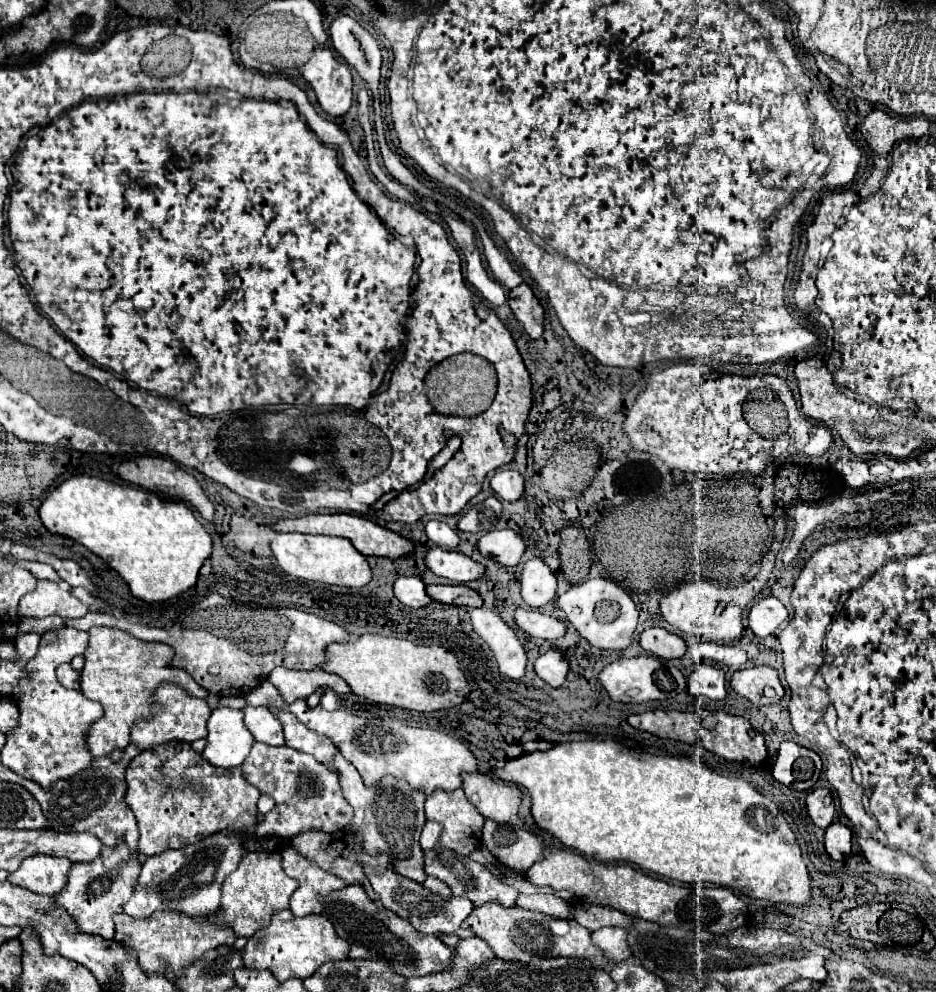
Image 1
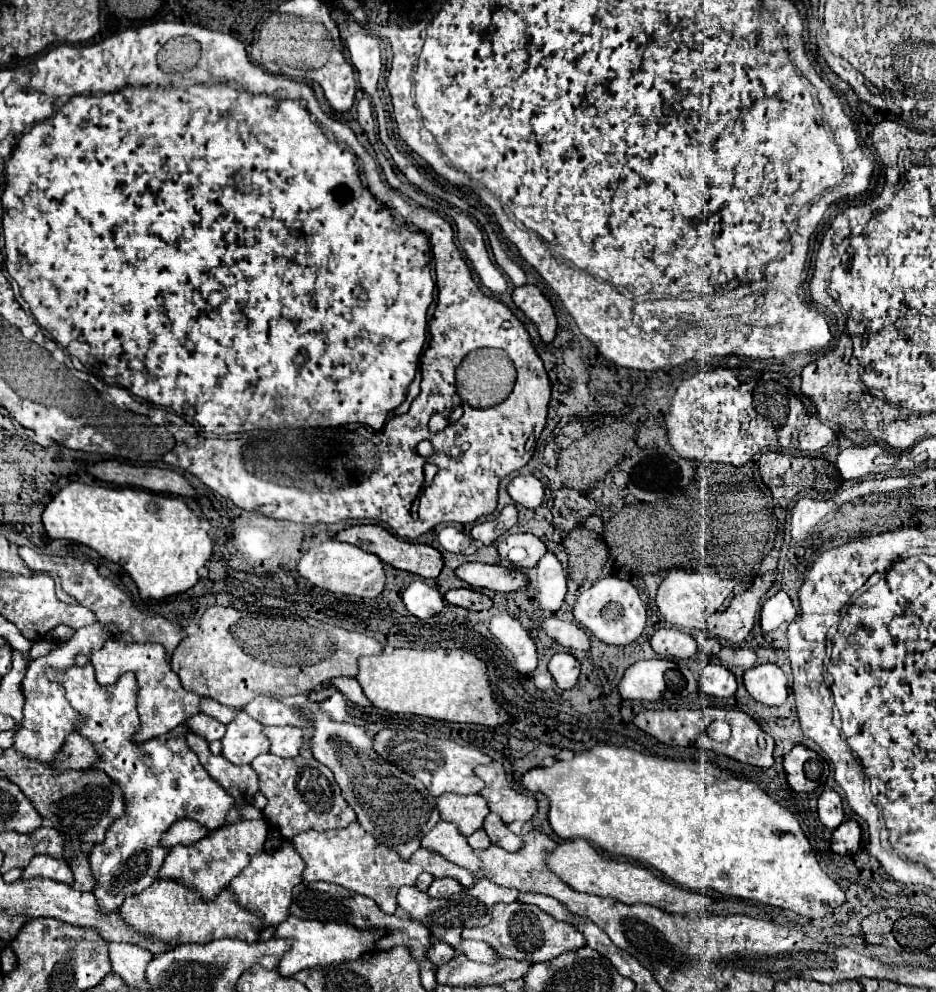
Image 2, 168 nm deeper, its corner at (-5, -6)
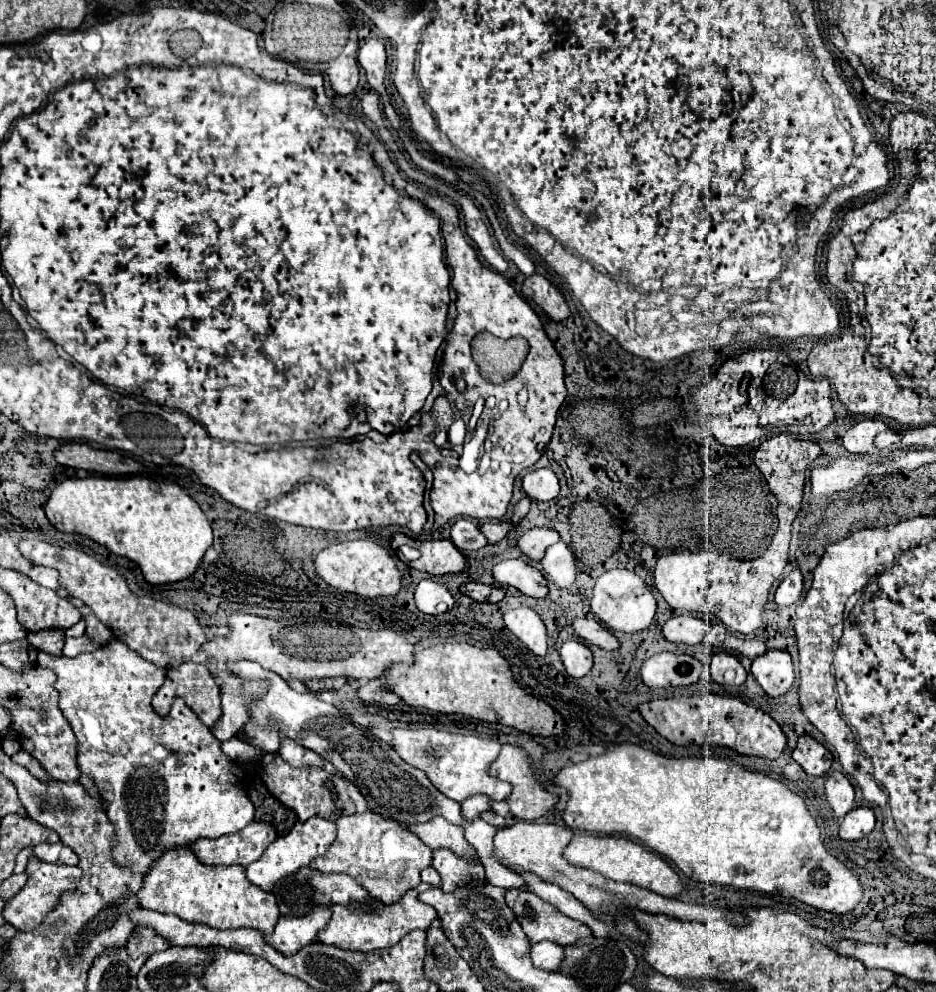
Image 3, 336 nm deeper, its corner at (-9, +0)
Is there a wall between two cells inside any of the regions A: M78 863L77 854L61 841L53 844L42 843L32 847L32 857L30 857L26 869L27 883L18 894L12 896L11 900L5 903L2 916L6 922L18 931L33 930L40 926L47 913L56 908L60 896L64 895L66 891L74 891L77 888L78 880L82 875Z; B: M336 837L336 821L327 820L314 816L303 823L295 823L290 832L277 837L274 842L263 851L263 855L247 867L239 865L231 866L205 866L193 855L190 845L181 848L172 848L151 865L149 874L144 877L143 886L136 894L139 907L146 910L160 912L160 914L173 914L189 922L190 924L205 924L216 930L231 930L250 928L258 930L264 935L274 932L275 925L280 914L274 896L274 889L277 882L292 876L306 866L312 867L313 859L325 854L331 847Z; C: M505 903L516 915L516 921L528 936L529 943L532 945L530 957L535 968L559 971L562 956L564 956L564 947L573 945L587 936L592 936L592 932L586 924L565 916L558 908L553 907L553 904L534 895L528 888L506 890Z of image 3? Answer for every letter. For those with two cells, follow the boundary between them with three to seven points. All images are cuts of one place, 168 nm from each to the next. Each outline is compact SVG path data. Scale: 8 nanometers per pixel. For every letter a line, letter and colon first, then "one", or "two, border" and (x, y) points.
A: two, border (31, 857), (45, 862), (77, 866)
B: two, border (246, 867), (245, 877), (251, 883), (273, 893)
C: two, border (532, 945), (547, 939), (563, 947)

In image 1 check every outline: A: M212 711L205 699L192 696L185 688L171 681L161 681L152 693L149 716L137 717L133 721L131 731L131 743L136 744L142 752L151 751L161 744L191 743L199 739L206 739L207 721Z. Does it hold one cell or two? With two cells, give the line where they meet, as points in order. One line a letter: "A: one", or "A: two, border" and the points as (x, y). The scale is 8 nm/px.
A: one

